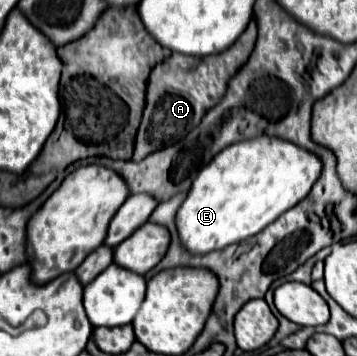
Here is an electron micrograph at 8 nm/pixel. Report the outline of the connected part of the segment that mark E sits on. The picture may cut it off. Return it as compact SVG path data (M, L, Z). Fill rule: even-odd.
M259 136L227 146L201 170L177 210L175 224L181 246L195 254L209 254L255 236L283 212L301 202L321 174L321 160L281 138Z

